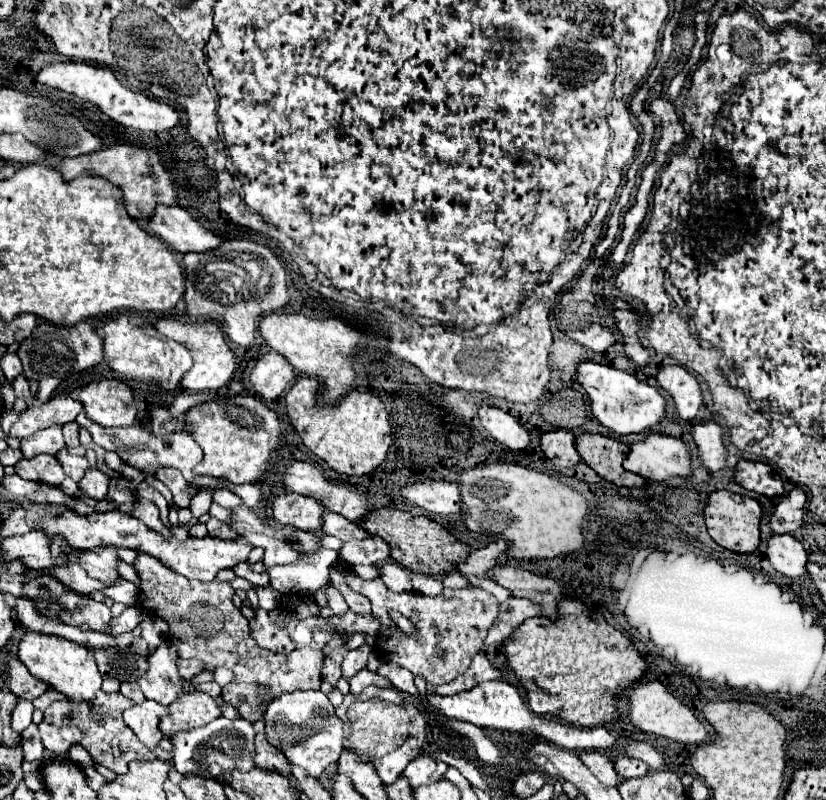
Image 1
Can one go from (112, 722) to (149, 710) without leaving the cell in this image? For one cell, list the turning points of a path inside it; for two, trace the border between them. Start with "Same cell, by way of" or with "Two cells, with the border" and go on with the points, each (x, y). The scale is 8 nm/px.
Two cells, with the border (136, 704), (122, 713), (124, 723), (133, 730), (137, 738), (145, 746), (153, 749), (158, 759)

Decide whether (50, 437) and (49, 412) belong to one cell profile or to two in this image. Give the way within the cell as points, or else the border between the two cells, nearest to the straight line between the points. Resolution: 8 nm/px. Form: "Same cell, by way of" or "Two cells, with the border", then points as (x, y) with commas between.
Two cells, with the border (22, 439), (31, 436), (36, 431), (49, 428), (49, 426), (60, 424), (62, 427)

